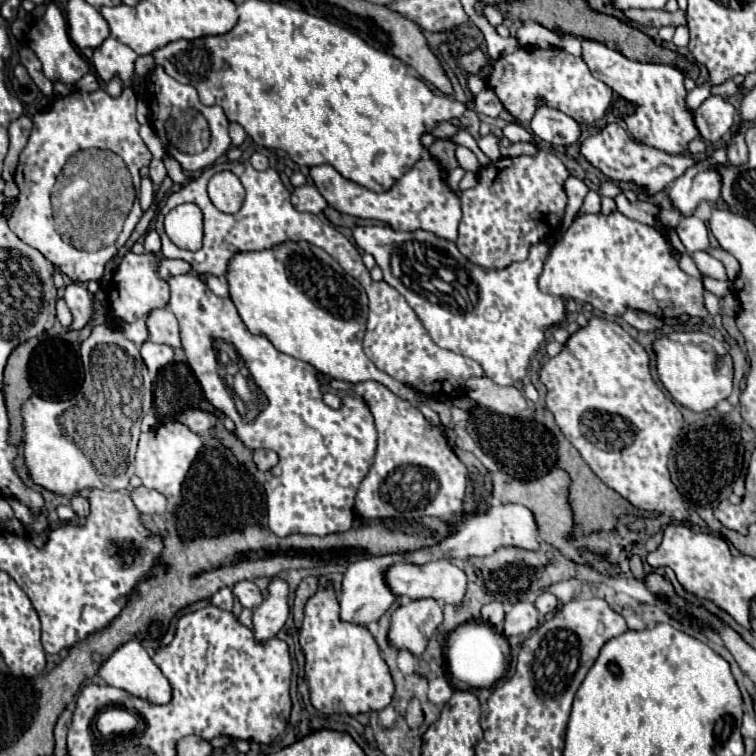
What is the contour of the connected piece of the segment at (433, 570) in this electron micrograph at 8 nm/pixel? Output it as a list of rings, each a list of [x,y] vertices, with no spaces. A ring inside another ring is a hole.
[[[439,559],[439,561],[431,561],[431,563],[423,563],[423,565],[415,565],[415,563],[407,563],[407,561],[397,561],[397,563],[393,563],[385,571],[385,583],[391,589],[391,593],[397,595],[397,597],[407,595],[413,601],[415,599],[431,597],[431,599],[439,601],[441,605],[445,605],[445,603],[457,605],[457,603],[461,603],[461,599],[465,595],[467,575],[465,575],[463,569],[453,565],[449,559]]]

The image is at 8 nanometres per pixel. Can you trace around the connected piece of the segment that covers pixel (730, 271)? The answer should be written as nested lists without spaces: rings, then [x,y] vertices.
[[[719,247],[719,249],[707,249],[707,253],[711,253],[713,257],[717,257],[717,259],[725,265],[727,275],[737,275],[737,273],[739,273],[739,263],[737,263],[737,259],[735,259],[733,255],[729,255],[727,251],[723,251],[721,247]]]

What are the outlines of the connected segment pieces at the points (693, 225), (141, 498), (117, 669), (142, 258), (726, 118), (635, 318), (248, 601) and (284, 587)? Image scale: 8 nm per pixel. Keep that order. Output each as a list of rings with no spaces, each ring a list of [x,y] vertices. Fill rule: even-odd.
[[[697,217],[681,219],[679,225],[675,227],[675,231],[677,231],[677,235],[687,251],[701,251],[701,249],[709,247],[707,225]]]
[[[147,487],[133,489],[131,499],[143,515],[155,515],[155,513],[163,513],[167,509],[167,497],[161,495],[159,491],[153,491]]]
[[[129,641],[125,645],[121,645],[99,669],[99,677],[117,689],[125,689],[131,695],[145,699],[149,703],[155,705],[165,705],[171,701],[171,685],[167,681],[167,677],[161,673],[161,669],[151,661],[151,657],[147,655],[145,647],[139,641]]]
[[[133,251],[125,253],[109,287],[109,303],[111,303],[111,313],[117,325],[121,323],[133,323],[139,317],[145,317],[147,313],[151,313],[153,309],[165,307],[169,303],[169,285],[165,279],[161,279],[157,275],[159,269],[159,257],[153,253],[141,253],[135,255]]]
[[[711,95],[695,111],[695,123],[705,141],[719,141],[735,123],[737,109],[723,97]]]
[[[629,309],[629,311],[623,315],[623,319],[625,319],[629,325],[633,325],[637,331],[655,331],[655,329],[659,329],[659,327],[663,325],[661,319],[649,315],[649,313],[645,313],[645,311],[637,311],[637,309]]]
[[[239,581],[231,587],[233,595],[241,601],[243,607],[251,607],[255,609],[257,603],[261,603],[261,593],[259,593],[259,587],[253,583],[253,581]]]
[[[273,577],[267,585],[267,599],[255,609],[255,639],[265,641],[279,633],[289,617],[289,585],[281,577]]]

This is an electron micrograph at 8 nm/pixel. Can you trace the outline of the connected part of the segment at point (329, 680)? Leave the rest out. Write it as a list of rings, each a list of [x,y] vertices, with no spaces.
[[[333,587],[317,591],[305,605],[299,643],[305,651],[305,675],[309,683],[311,705],[325,715],[359,715],[379,711],[391,703],[393,681],[379,647],[367,627],[339,619],[339,601]]]

